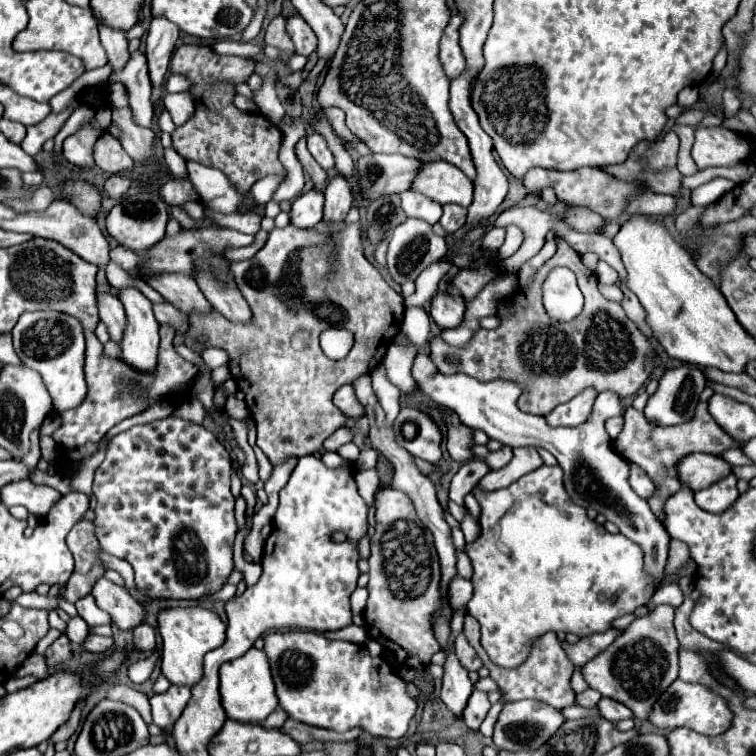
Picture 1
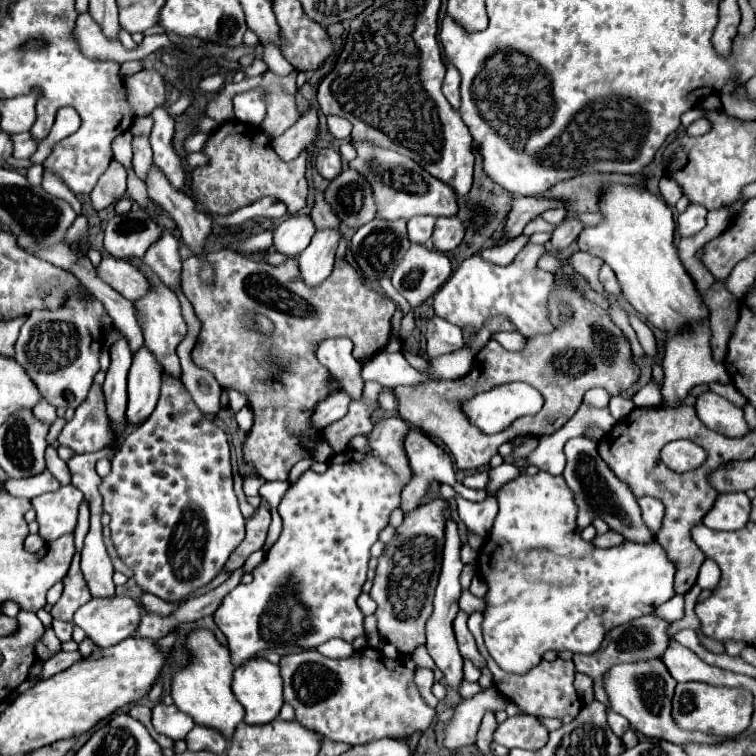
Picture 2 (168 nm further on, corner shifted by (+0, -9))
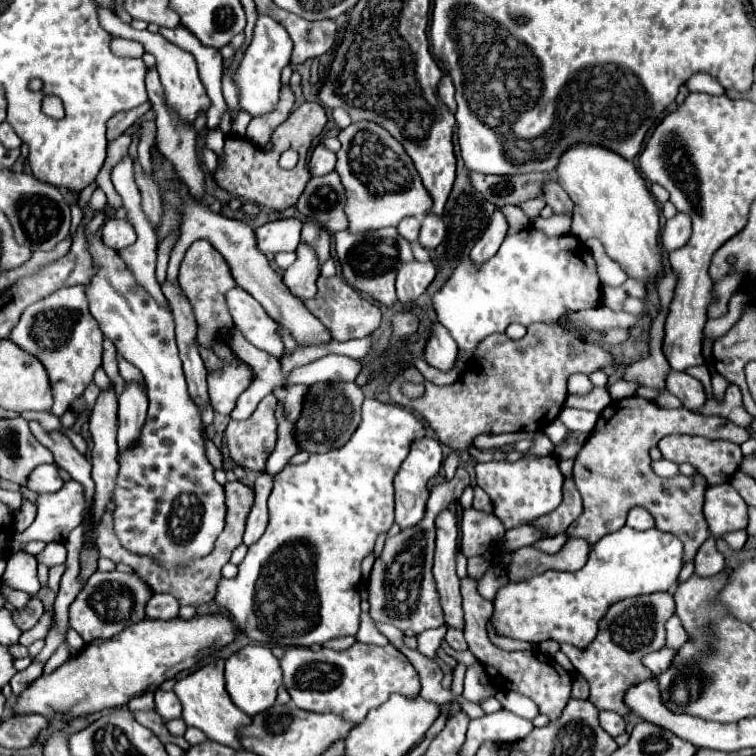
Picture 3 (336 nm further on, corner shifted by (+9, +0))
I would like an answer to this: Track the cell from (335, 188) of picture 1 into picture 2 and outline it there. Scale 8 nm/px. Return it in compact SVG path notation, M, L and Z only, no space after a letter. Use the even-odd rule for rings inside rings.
M338 230L316 232L308 248L298 256L298 266L306 286L322 284L334 268L334 254L340 242Z

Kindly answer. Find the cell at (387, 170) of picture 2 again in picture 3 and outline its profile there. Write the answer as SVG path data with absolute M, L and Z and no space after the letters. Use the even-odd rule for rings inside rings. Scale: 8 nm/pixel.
M369 121L351 123L339 131L337 139L341 141L341 149L337 153L337 173L347 189L345 213L349 217L349 231L357 233L391 227L403 217L423 217L431 209L433 199L427 193L411 157L383 127Z

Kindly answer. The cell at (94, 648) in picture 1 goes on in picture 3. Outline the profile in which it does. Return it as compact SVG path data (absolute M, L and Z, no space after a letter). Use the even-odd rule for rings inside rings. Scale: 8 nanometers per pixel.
M31 661L31 665L27 667L27 669L23 669L23 671L19 671L17 675L15 675L15 679L11 681L11 687L13 687L13 693L19 693L21 689L25 689L31 681L35 681L41 673L43 673L43 667L45 667L45 663L39 663L39 661Z

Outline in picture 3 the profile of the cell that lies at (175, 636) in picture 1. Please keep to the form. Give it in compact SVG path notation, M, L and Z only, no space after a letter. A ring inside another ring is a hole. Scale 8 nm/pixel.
M217 659L217 661L213 661L213 663L205 665L205 667L189 673L187 677L179 679L175 683L173 691L175 691L175 695L179 697L179 701L183 705L183 721L187 725L201 729L211 741L217 741L217 743L239 749L241 745L237 741L237 729L241 725L249 725L251 717L245 715L241 709L237 709L233 705L233 701L229 699L229 693L225 691L223 671L225 671L225 661Z

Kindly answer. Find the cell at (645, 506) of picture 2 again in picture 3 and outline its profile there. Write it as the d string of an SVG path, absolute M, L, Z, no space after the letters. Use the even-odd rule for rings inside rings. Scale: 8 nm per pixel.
M635 507L635 509L631 509L631 513L627 515L627 525L629 527L633 527L633 529L639 529L639 531L645 531L645 529L651 529L653 527L653 517L647 513L647 511L643 511L641 507Z

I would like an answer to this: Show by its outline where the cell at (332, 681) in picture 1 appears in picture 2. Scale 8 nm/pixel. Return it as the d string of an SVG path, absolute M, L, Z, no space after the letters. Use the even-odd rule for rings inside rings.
M374 648L358 650L344 660L324 658L318 650L282 656L280 674L284 680L284 702L294 706L296 720L300 720L300 724L308 726L310 730L316 730L318 734L324 734L326 738L332 738L336 742L346 742L354 746L360 742L384 738L388 734L402 736L412 732L424 732L434 724L436 718L436 710L424 702L414 684L414 670L406 668L400 660L390 660L382 656L382 652Z

